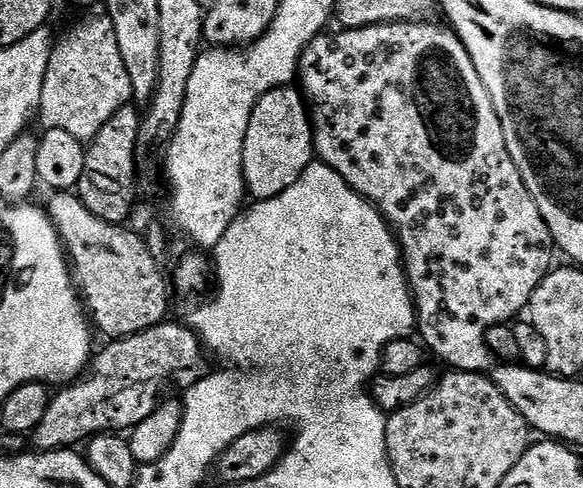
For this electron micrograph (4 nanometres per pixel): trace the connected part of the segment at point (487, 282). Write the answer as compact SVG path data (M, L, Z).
M431 20L392 21L389 25L371 25L361 29L341 28L340 33L325 32L304 48L304 53L300 57L298 81L303 92L310 98L310 116L314 122L315 133L314 145L318 150L319 160L332 169L337 169L347 179L349 185L357 193L368 198L398 230L402 261L417 303L418 333L421 333L419 336L423 344L431 352L433 349L453 370L487 374L488 368L494 365L492 351L488 345L489 331L495 325L511 322L513 320L511 317L516 317L523 309L525 312L529 308L534 291L540 286L544 276L554 268L552 249L555 250L557 244L549 218L544 218L535 195L528 190L528 185L524 182L523 171L516 166L516 161L508 150L509 134L506 132L505 118L496 102L492 100L486 83L482 83L470 51L466 51L462 39L451 28L443 24L442 26L432 24Z

